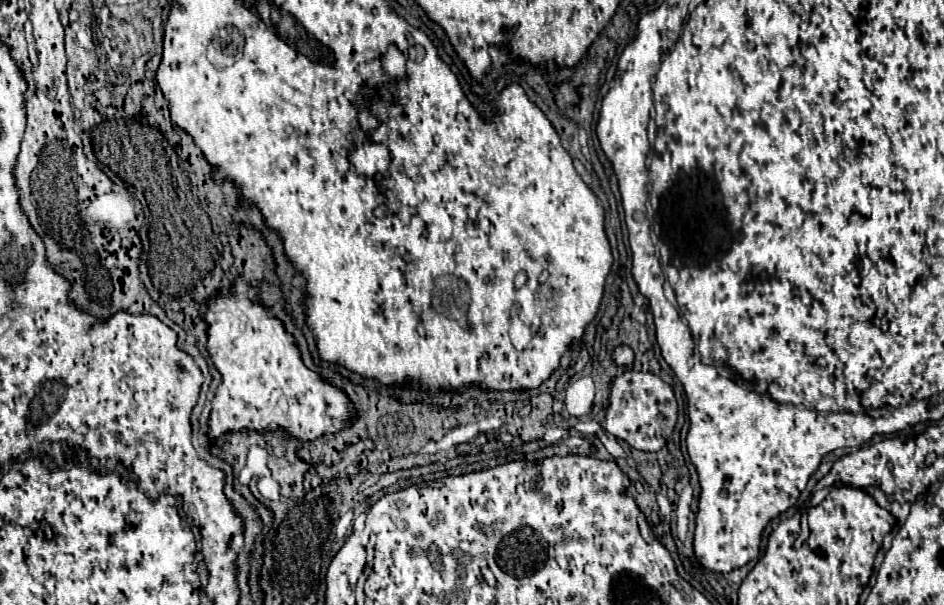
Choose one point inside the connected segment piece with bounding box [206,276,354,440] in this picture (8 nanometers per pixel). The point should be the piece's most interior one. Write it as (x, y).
(264, 380)

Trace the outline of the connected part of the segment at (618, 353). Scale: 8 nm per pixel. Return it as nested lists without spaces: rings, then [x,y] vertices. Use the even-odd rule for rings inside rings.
[[[618,346],[614,350],[614,362],[620,366],[630,366],[634,362],[634,352],[630,346]]]

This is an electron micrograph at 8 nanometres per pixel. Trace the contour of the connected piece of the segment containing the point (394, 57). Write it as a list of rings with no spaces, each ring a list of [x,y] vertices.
[[[391,44],[388,47],[387,54],[385,56],[386,61],[384,68],[385,70],[393,75],[405,75],[406,74],[406,58],[398,50],[398,48]]]

